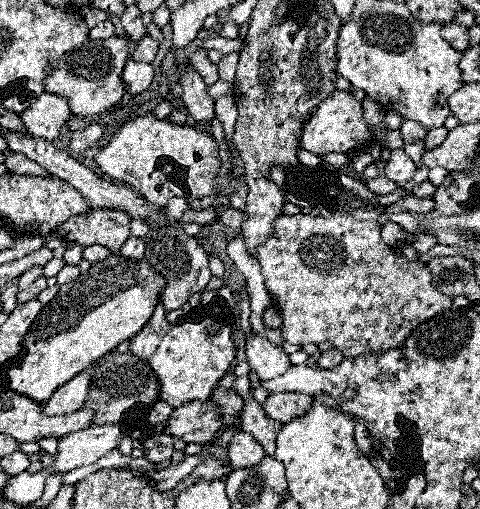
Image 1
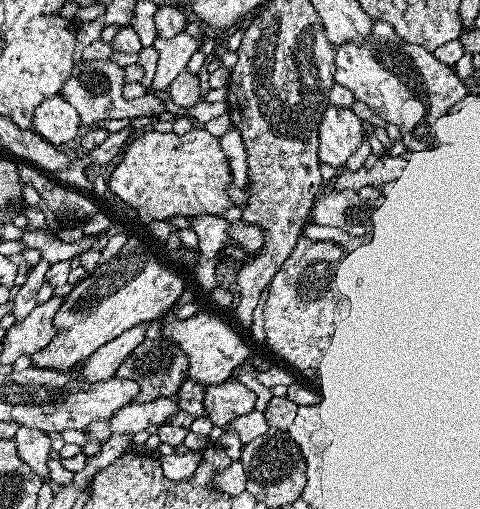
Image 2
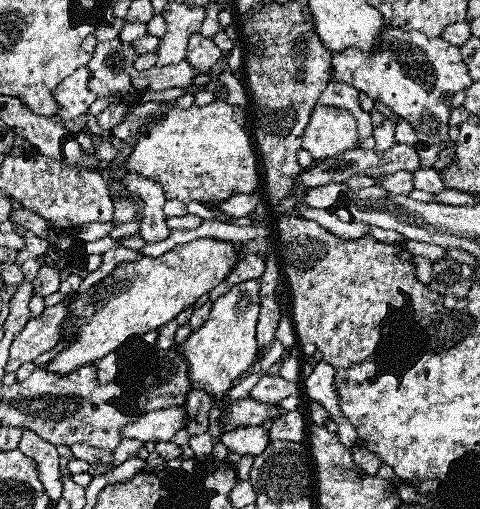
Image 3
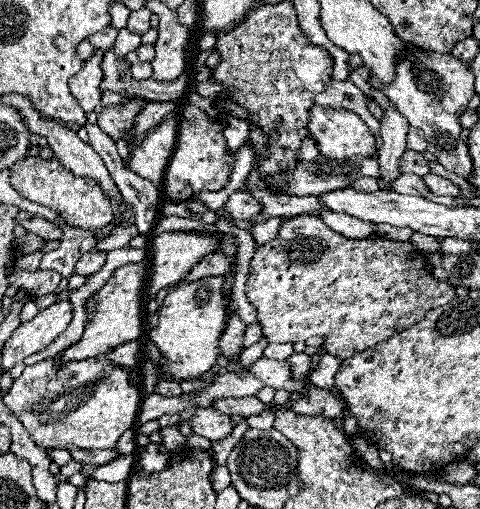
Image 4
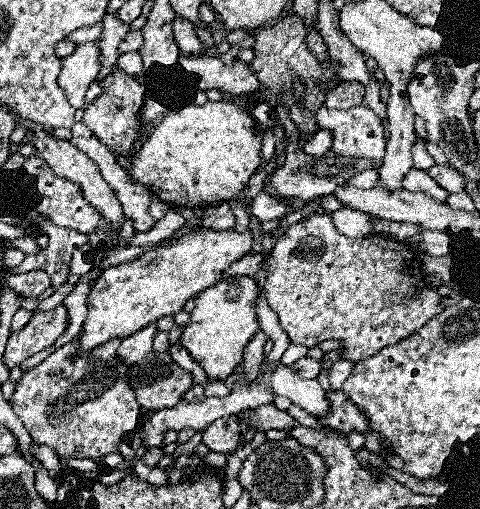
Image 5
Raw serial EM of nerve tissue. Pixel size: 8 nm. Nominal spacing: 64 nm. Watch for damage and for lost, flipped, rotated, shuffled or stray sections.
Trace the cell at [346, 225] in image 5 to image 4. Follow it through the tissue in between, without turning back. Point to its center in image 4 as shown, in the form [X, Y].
[349, 226]

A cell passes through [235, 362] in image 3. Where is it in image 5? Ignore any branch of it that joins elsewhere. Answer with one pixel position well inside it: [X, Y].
[224, 320]

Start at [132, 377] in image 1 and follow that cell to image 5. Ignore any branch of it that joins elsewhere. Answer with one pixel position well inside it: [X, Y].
[159, 383]

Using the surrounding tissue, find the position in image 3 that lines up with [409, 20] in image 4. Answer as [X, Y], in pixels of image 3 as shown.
[405, 9]

